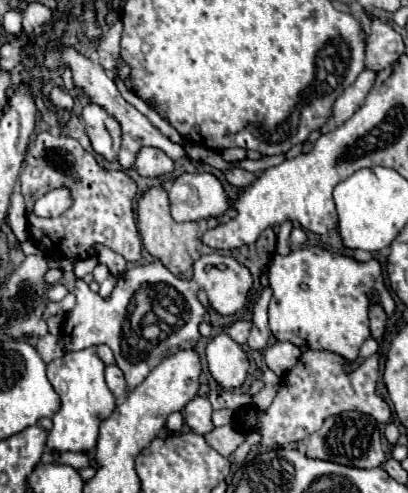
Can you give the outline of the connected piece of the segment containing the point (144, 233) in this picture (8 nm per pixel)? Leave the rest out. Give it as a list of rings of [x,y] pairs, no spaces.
[[[156,186],[156,188],[150,188],[146,190],[140,198],[138,198],[138,208],[136,208],[136,214],[138,214],[138,230],[140,230],[140,236],[142,236],[142,242],[144,242],[144,248],[156,256],[158,260],[162,260],[162,264],[178,278],[186,278],[186,252],[190,252],[190,256],[196,260],[198,256],[202,256],[202,242],[200,242],[200,236],[206,232],[206,230],[212,228],[212,223],[215,223],[215,227],[218,224],[223,224],[231,220],[236,216],[236,211],[233,208],[229,208],[222,216],[218,218],[211,217],[209,219],[202,219],[199,221],[190,221],[180,224],[180,222],[174,222],[174,218],[170,216],[170,204],[168,204],[168,192],[164,190],[164,186]]]

